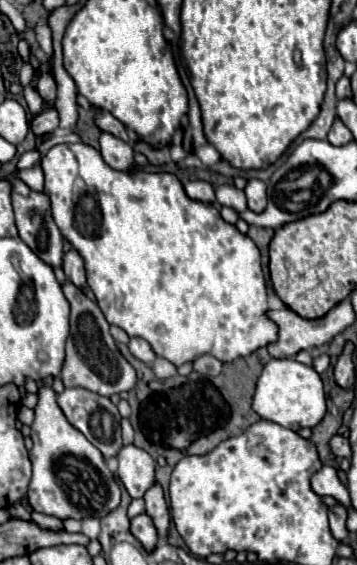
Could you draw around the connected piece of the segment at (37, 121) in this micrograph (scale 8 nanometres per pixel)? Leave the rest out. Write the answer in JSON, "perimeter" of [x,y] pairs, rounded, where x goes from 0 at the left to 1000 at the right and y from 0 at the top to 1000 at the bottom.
{"perimeter":[[[123,181],[123,191],[112,202],[90,205],[84,212],[84,230],[95,234],[95,241],[123,241],[123,237],[146,237],[168,219],[168,209],[162,209],[162,198],[157,191],[140,191],[129,181]]]}

